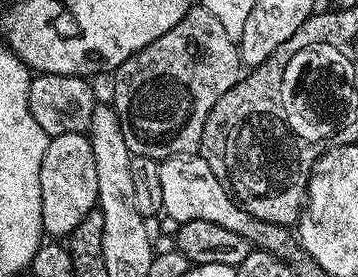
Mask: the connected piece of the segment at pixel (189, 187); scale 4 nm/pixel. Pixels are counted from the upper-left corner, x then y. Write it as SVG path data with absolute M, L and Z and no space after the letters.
M201 154L165 159L158 165L158 173L162 189L162 208L169 220L177 224L193 219L212 221L224 229L232 229L232 233L244 237L255 248L279 257L285 256L285 251L290 247L286 240L287 228L277 227L275 223L265 223L263 219L254 219L244 208L238 206L238 200L226 190L216 173L212 173L208 161Z

